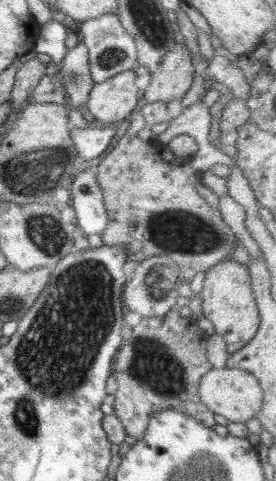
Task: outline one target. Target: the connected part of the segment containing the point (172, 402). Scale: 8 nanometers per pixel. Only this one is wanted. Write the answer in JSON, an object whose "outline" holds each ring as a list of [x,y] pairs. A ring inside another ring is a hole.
{"outline":[[[178,306],[174,307],[165,317],[142,317],[141,323],[131,331],[132,337],[123,342],[121,349],[115,357],[114,372],[118,383],[116,400],[114,401],[114,414],[121,420],[124,430],[137,440],[144,436],[152,413],[165,408],[175,408],[194,417],[206,428],[215,429],[217,422],[213,418],[214,413],[201,401],[198,388],[202,377],[211,368],[206,352],[201,349],[205,347],[208,336],[198,328],[198,321],[193,317],[185,318],[179,315]]]}

